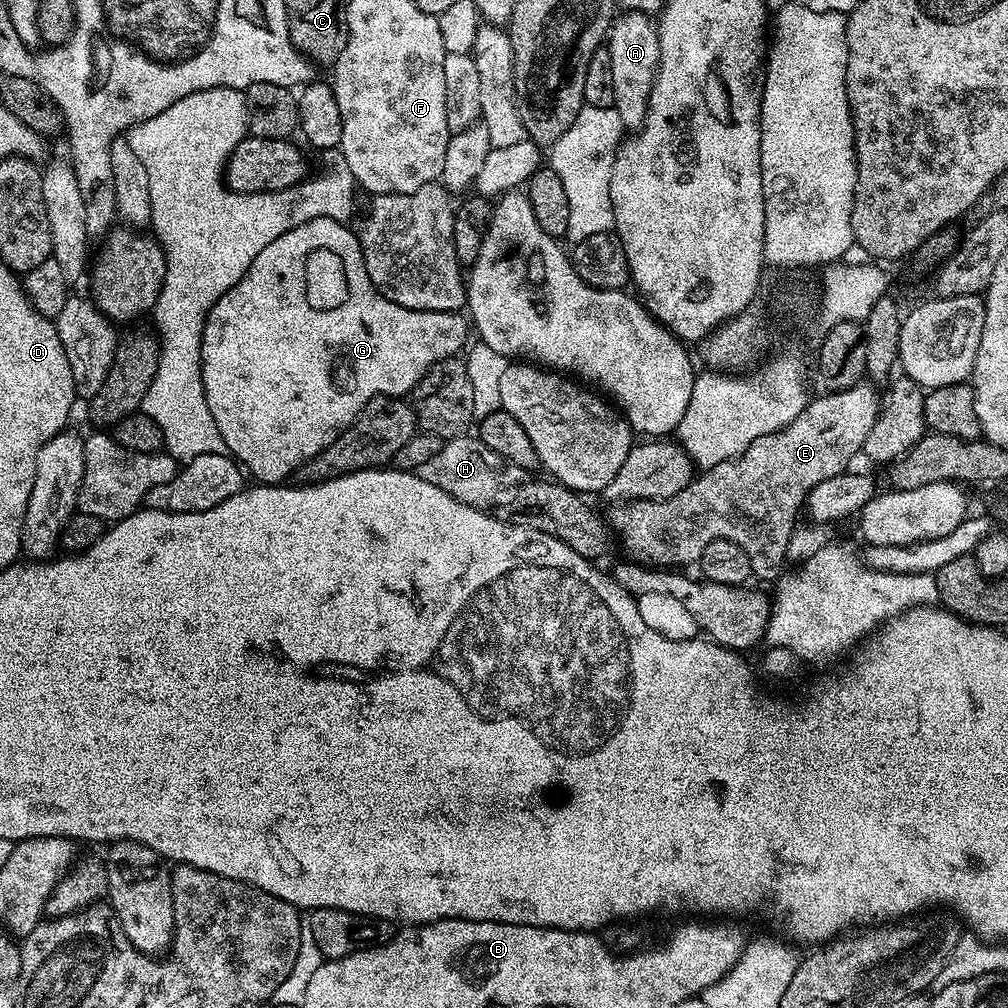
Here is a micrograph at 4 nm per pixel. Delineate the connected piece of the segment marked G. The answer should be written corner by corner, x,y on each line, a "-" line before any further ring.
314,218
302,226
294,226
282,238
274,238
258,258
250,266
250,270
236,283
210,310
204,323
202,334
202,354
200,369
202,370
202,386
206,394
206,406
210,406
210,414
214,414
214,422
218,422
218,430
226,442
228,452
249,473
257,476
264,486
276,486
288,475
295,473
308,460
312,460
326,446
330,446
354,423
367,404
375,396
407,397
416,383
436,365
436,352
446,352
444,336
444,320
436,320
436,312
426,310
410,310
406,306
398,306
390,298
386,298
370,282
370,274
366,270
364,251
360,249
360,237
355,231
348,229
347,223
330,218

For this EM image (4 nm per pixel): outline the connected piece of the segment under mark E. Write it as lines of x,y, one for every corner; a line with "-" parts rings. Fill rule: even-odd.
861,382
850,386
841,392
828,392
817,398
809,399
808,405
802,410
802,414
798,414
798,418
794,418
794,422
790,422
790,426
786,426
782,430
778,430
774,434
766,434
762,438
758,438
754,442
750,442
750,446
740,456
735,456
733,460
722,462
718,466
701,471
687,486
682,490
678,490
678,494
674,494
665,500
630,500
627,502
616,502
611,505
612,508
606,512
608,527
612,529
618,544
621,544
626,551
629,552
631,559
636,562
643,562
648,566
680,566
676,564
692,564
695,565
702,558
702,550
706,550
706,546
715,540
729,540
730,542
738,542
738,546
742,546
742,550
746,550
746,554
750,554
750,562
752,563
753,577
758,581
769,580
775,582
780,579
786,568
788,560
788,539
791,538
794,529
797,527
796,511
801,511
802,505
805,503
807,496
820,482
824,482
834,475
842,474
849,471
852,459
857,455
861,455
866,438
870,434
870,430
874,426
874,422
880,417
882,407
882,396
876,393
877,385
872,382

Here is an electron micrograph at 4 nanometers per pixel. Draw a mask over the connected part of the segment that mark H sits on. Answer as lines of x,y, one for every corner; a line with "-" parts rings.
472,434
445,440
442,450
438,450
434,458
422,462
418,474
426,482
430,482
430,486
438,486
438,490
446,490
446,494
450,494
458,502
481,510
491,509
492,503
495,505
526,476
525,469
503,460
494,450
490,450
490,446
486,446

